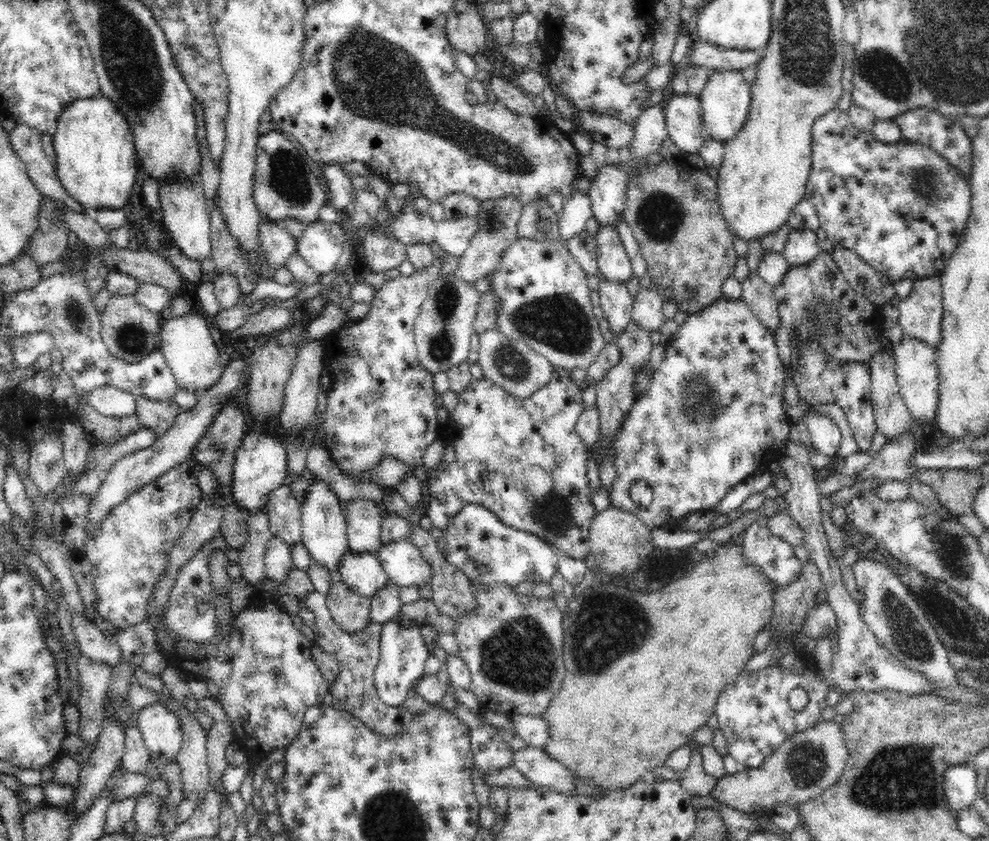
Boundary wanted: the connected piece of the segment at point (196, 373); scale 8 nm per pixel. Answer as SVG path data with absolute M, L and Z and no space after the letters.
M198 310L189 311L185 315L175 318L164 316L160 327L158 350L164 353L166 363L172 371L177 385L195 394L212 388L222 376L226 365L222 363L217 342L212 339L211 318L204 313L200 314Z

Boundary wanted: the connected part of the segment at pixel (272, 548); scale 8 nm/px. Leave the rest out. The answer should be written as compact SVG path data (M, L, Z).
M273 536L268 542L264 553L265 575L270 580L284 582L289 570L295 566L292 563L292 546Z

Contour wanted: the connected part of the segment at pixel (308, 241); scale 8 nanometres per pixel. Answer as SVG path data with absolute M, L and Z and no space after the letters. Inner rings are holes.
M318 220L306 225L297 241L297 253L319 275L336 269L338 258L344 250L345 233L341 225Z

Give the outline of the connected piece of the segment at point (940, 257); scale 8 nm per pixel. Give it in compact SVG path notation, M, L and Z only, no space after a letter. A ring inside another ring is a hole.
M836 108L826 112L824 116L816 118L812 126L812 146L811 158L812 168L807 182L805 191L805 198L814 204L817 210L820 227L825 230L827 239L833 243L835 247L847 248L856 252L862 257L862 260L881 271L892 282L910 278L910 280L920 279L925 276L940 273L947 263L947 260L952 256L957 244L960 240L960 235L968 222L968 217L971 211L971 189L969 186L969 179L966 179L962 173L958 172L956 167L948 163L946 158L939 155L939 151L921 145L918 143L884 143L878 140L872 131L861 131L853 127L849 114Z

